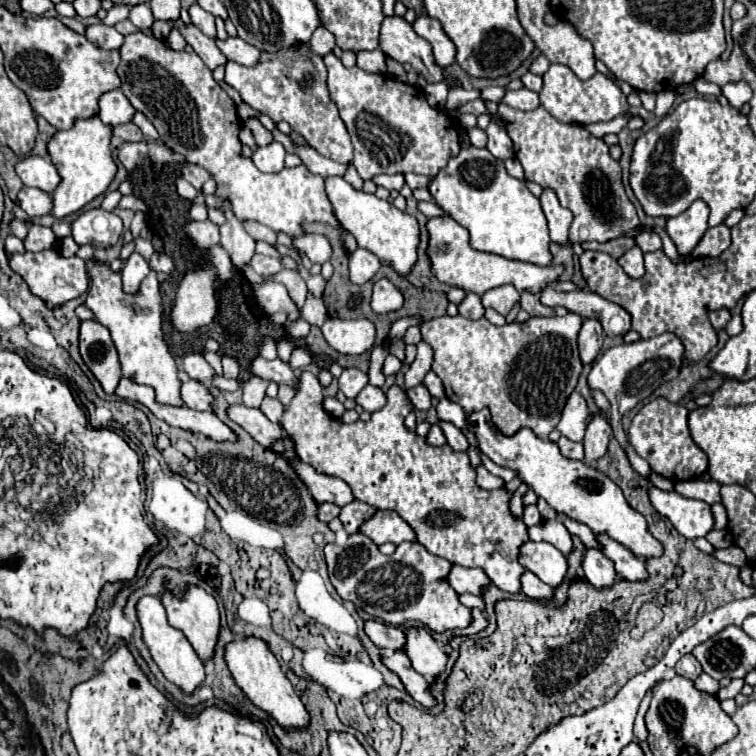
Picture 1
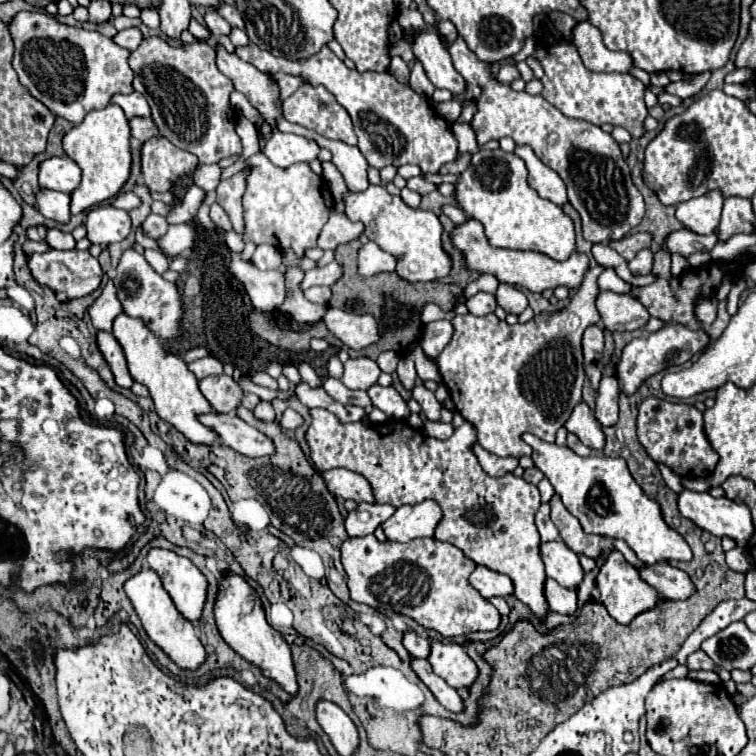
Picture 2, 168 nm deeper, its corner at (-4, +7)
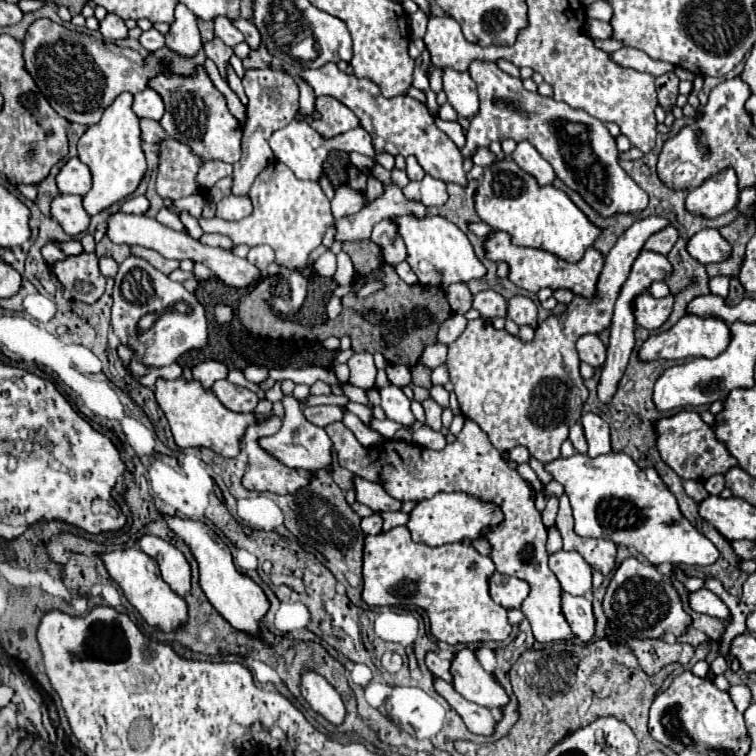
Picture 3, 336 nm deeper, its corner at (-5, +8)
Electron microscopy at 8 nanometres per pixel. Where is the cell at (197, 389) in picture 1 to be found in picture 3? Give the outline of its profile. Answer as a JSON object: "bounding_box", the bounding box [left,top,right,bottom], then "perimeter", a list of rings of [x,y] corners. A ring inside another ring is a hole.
{"bounding_box":[211,380,259,412],"perimeter":[[[217,380],[211,390],[221,400],[221,404],[233,412],[253,412],[259,402],[259,396],[255,392],[235,386],[227,380]]]}

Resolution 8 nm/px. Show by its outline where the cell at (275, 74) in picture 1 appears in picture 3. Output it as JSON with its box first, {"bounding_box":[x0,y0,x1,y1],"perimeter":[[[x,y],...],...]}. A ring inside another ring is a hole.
{"bounding_box":[297,96,359,138],"perimeter":[[[319,96],[315,100],[315,110],[319,112],[321,118],[313,118],[309,114],[299,112],[297,120],[307,122],[311,128],[315,128],[325,138],[339,136],[339,134],[359,126],[357,116],[345,104],[341,104],[339,100],[335,100],[331,96]]]}

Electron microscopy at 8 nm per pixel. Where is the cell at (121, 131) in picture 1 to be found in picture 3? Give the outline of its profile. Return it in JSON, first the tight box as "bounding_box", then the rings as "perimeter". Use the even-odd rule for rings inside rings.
{"bounding_box":[141,120,165,142],"perimeter":[[[141,120],[141,140],[143,142],[161,142],[165,138],[165,130],[155,120]]]}

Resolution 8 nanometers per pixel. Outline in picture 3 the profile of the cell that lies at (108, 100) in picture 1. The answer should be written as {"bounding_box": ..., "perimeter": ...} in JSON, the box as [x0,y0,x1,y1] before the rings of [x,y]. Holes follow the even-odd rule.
{"bounding_box":[133,88,165,120],"perimeter":[[[145,88],[143,92],[135,94],[133,96],[133,112],[139,116],[139,118],[151,118],[151,120],[159,120],[165,112],[165,106],[159,98],[157,92]]]}

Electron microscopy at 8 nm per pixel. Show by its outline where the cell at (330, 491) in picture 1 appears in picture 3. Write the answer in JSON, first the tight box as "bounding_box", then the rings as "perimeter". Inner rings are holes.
{"bounding_box":[353,476,401,512],"perimeter":[[[355,476],[353,478],[353,486],[355,486],[355,498],[357,502],[369,506],[375,512],[385,512],[385,510],[399,510],[401,502],[397,502],[395,498],[391,498],[379,484],[369,482],[365,478]]]}

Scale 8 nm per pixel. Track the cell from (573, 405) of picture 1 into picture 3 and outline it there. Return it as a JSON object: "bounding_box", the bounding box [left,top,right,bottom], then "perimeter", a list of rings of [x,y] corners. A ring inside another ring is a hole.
{"bounding_box":[581,412,611,456],"perimeter":[[[587,412],[581,416],[581,426],[589,444],[589,456],[601,456],[601,454],[609,454],[611,452],[611,438],[609,438],[609,424],[599,418],[593,412]]]}

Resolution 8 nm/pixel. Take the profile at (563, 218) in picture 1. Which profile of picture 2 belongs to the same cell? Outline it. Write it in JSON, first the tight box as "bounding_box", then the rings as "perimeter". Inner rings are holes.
{"bounding_box":[514,145,566,205],"perimeter":[[[528,145],[516,147],[514,153],[526,163],[528,167],[528,185],[544,199],[550,199],[556,205],[564,205],[566,199],[566,185],[556,171],[544,165]]]}

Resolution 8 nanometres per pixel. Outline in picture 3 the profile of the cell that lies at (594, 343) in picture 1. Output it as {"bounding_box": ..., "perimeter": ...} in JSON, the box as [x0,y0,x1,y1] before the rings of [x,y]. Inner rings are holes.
{"bounding_box":[577,334,605,368],"perimeter":[[[585,334],[577,340],[577,352],[581,362],[591,364],[593,368],[603,366],[605,362],[605,344],[597,334]]]}

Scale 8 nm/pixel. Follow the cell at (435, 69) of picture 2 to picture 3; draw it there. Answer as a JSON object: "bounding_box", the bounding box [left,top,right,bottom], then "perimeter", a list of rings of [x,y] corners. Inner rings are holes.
{"bounding_box":[443,68,479,118],"perimeter":[[[443,68],[443,90],[449,104],[457,110],[461,118],[473,118],[479,110],[477,86],[469,72],[457,72],[453,68]]]}

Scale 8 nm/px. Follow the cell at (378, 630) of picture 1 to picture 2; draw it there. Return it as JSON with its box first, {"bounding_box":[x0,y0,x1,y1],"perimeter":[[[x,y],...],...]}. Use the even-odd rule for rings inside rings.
{"bounding_box":[404,629,430,659],"perimeter":[[[410,629],[404,633],[404,645],[406,645],[406,649],[408,649],[408,653],[410,653],[412,657],[420,657],[420,659],[426,659],[426,657],[428,657],[430,641],[424,639],[424,637],[420,637],[420,635],[416,635],[416,633],[410,631]]]}

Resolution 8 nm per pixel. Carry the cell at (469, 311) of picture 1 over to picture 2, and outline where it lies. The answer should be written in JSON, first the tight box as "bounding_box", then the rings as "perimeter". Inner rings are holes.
{"bounding_box":[466,293,498,315],"perimeter":[[[476,293],[476,295],[472,295],[468,301],[466,301],[466,307],[468,307],[468,311],[472,313],[472,315],[488,315],[488,313],[494,313],[494,309],[498,307],[498,303],[496,303],[496,297],[494,295],[490,295],[490,293]]]}

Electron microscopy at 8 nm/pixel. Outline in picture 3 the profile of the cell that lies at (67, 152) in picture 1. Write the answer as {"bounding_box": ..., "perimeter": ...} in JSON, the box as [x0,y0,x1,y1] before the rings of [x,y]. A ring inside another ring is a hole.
{"bounding_box":[77,94,147,214],"perimeter":[[[119,94],[115,102],[103,112],[103,118],[89,126],[77,142],[77,156],[83,164],[89,166],[93,176],[93,186],[83,196],[83,208],[87,214],[97,214],[133,194],[147,170],[139,138],[139,118],[131,110],[131,104],[133,94]]]}

